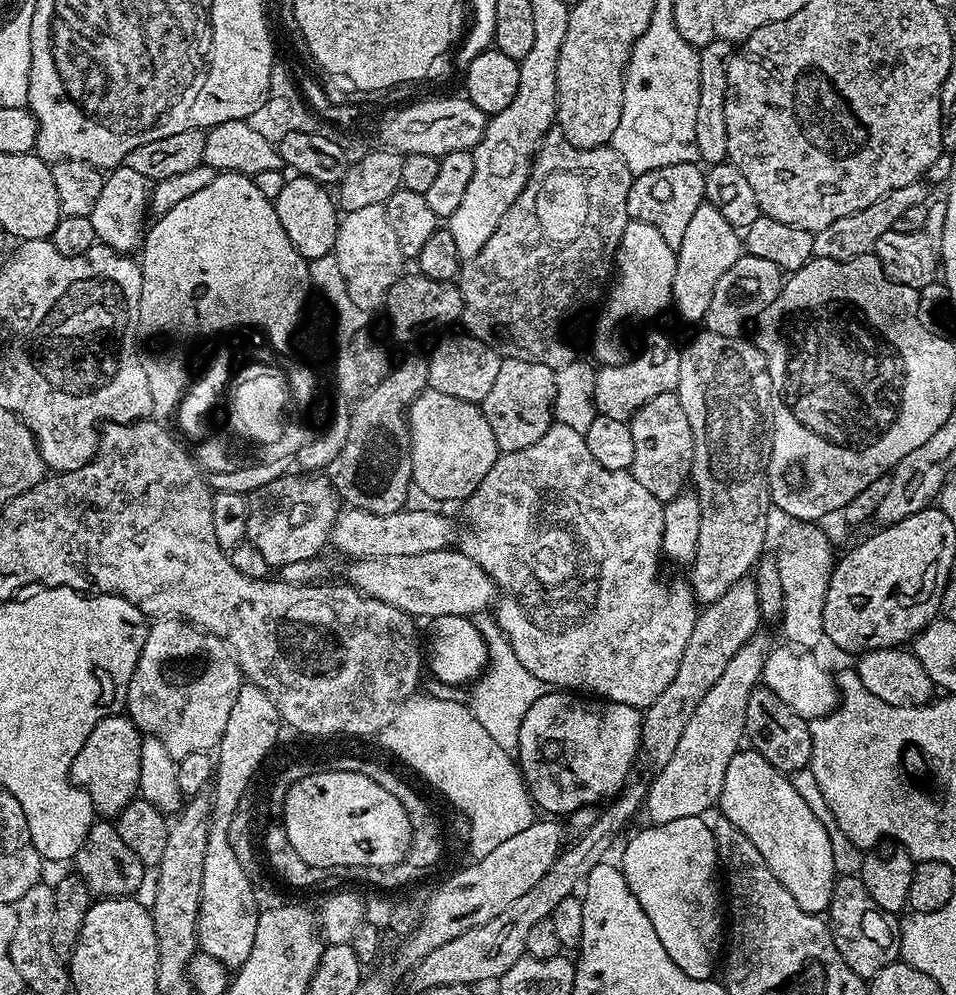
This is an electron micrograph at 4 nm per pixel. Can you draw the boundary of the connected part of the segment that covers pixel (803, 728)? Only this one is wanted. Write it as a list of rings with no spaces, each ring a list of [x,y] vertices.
[[[767,686],[753,688],[746,706],[744,730],[747,739],[752,739],[751,747],[770,762],[778,771],[793,774],[807,769],[812,763],[812,739],[808,721],[800,717]]]

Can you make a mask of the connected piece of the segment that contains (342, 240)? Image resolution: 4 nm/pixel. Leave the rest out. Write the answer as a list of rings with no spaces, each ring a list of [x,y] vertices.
[[[382,204],[354,210],[339,221],[334,255],[346,278],[350,298],[354,298],[354,306],[369,314],[375,313],[375,308],[383,305],[390,286],[394,286],[394,282],[405,271],[406,257],[398,246],[398,238],[390,227],[390,218]]]

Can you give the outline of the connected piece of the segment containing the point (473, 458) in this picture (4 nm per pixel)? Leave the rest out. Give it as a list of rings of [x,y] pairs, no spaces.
[[[427,388],[416,396],[408,406],[406,426],[413,485],[434,500],[467,499],[500,455],[483,409],[441,391]]]

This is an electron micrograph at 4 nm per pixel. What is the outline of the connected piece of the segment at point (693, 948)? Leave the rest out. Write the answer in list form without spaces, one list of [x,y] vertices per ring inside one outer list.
[[[691,816],[690,818],[678,818],[674,822],[666,822],[665,824],[644,826],[637,836],[629,838],[628,845],[624,848],[624,857],[618,861],[618,867],[623,872],[634,898],[638,898],[638,906],[642,906],[642,910],[646,910],[646,918],[650,918],[650,926],[654,926],[654,934],[658,934],[658,942],[662,942],[666,954],[670,954],[670,962],[674,962],[674,966],[678,966],[678,970],[682,970],[682,974],[690,974],[690,978],[709,979],[715,973],[712,972],[715,968],[717,971],[718,961],[722,956],[722,941],[726,936],[726,916],[722,911],[722,888],[721,885],[720,888],[716,885],[716,868],[718,872],[716,843],[709,821],[704,816]]]

